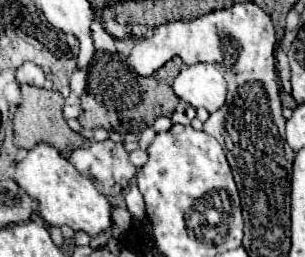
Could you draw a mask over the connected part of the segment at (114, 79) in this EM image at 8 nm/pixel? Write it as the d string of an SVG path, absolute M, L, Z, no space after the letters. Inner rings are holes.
M95 51L93 61L89 65L89 75L87 75L87 93L81 97L83 112L79 117L79 123L87 129L101 127L106 130L113 130L111 129L111 123L109 123L107 109L117 111L121 123L131 127L131 131L141 131L141 129L153 125L153 121L161 115L169 117L175 111L175 105L179 101L179 97L171 89L172 82L179 74L182 66L181 58L175 56L155 72L155 77L153 75L151 77L141 77L135 71L131 71L129 65L123 59L119 59L117 55L105 53L105 51ZM87 103L89 103L89 107L87 107Z

